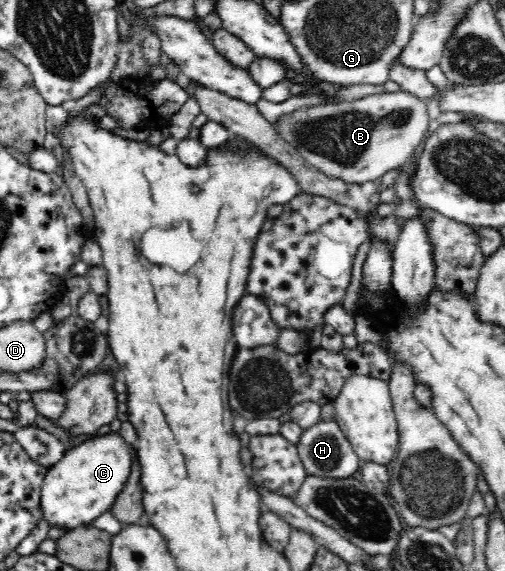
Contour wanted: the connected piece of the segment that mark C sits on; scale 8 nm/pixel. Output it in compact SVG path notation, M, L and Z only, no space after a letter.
M116 432L90 436L76 446L70 446L64 455L48 467L41 488L43 519L51 527L66 530L90 525L96 517L108 511L126 487L133 466L132 446Z

